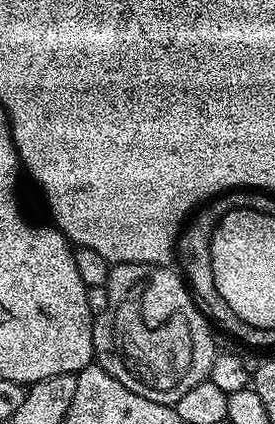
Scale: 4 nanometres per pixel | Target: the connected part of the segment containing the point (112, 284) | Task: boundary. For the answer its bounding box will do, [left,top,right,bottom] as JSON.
[93,262,217,407]

